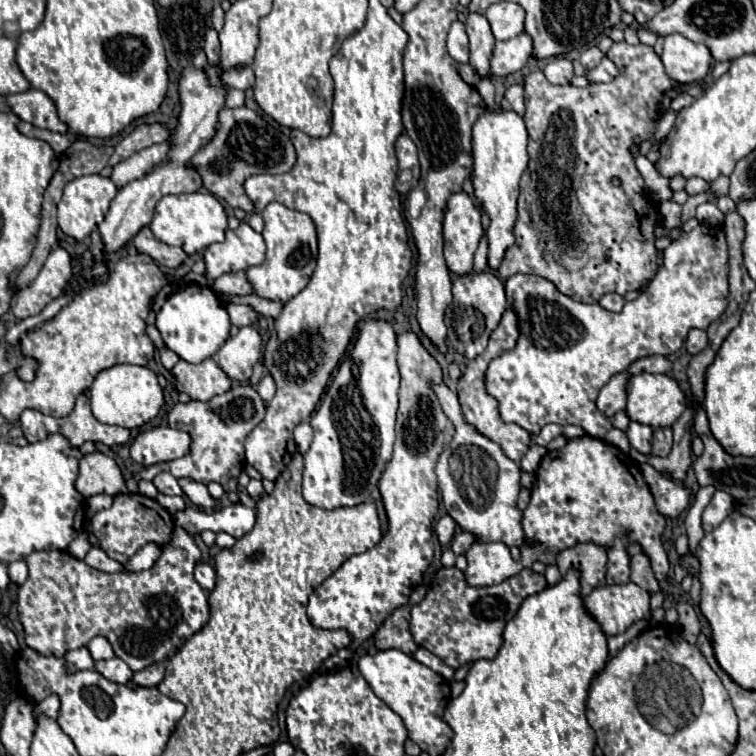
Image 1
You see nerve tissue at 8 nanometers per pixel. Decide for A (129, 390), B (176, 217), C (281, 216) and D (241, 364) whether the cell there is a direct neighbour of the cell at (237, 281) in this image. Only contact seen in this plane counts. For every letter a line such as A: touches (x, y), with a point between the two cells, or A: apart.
A: apart
B: apart
C: touches (248, 281)
D: apart

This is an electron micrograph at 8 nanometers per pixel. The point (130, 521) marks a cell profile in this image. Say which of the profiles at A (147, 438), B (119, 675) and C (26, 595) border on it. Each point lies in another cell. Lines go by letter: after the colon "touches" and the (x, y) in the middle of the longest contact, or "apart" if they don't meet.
A: apart
B: apart
C: touches (170, 537)

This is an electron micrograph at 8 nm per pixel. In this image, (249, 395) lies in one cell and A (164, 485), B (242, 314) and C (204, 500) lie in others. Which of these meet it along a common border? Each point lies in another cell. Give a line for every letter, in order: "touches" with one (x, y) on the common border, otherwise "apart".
A: touches (165, 470)
B: apart
C: touches (194, 480)

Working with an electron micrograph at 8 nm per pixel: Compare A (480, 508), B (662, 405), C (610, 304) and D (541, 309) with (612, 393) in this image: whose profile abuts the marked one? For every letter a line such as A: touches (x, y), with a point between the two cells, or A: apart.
A: apart
B: touches (626, 393)
C: apart
D: touches (598, 395)

